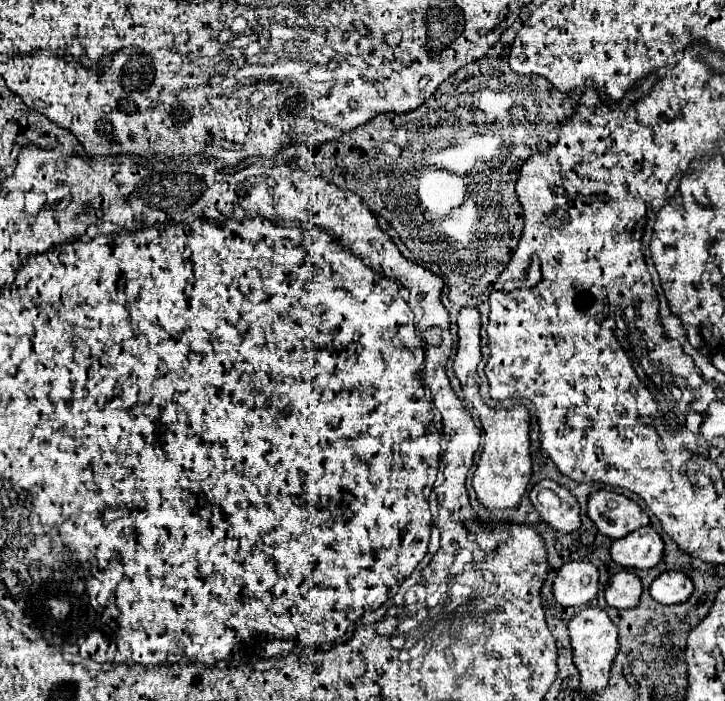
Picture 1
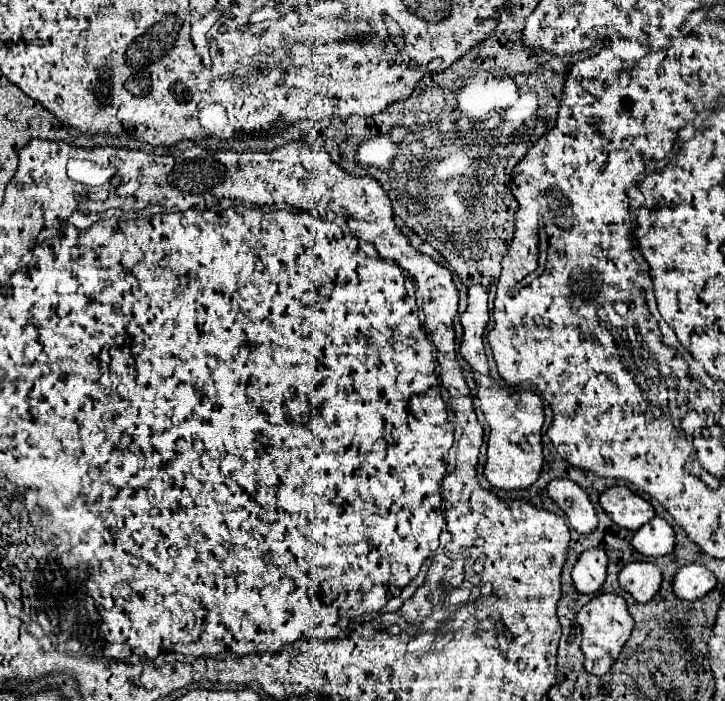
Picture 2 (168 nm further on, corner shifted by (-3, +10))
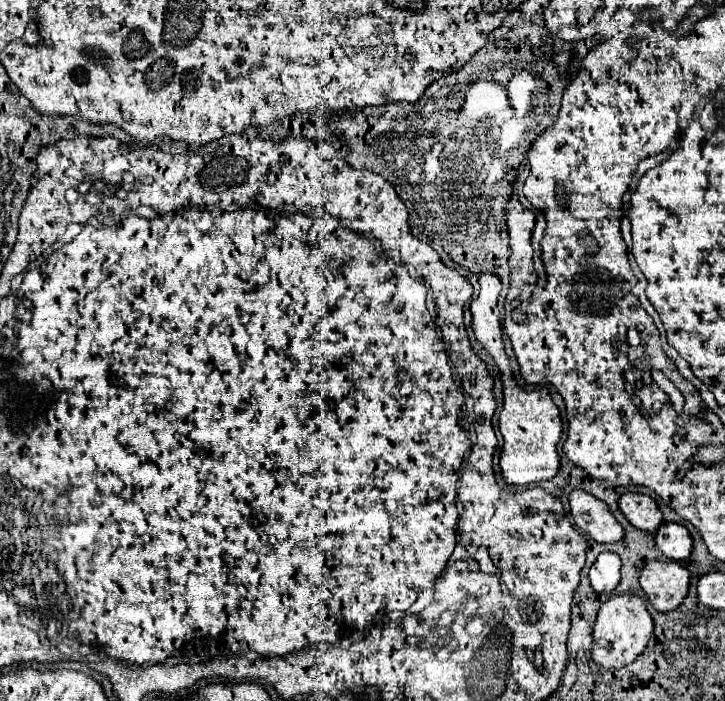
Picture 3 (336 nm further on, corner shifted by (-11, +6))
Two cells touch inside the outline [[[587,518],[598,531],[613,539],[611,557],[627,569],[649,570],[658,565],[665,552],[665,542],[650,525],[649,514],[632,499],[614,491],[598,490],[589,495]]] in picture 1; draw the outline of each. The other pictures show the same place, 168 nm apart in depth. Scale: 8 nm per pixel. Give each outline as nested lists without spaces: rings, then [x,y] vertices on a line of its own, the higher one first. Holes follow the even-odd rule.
[[[601,489],[590,494],[587,506],[588,521],[594,524],[598,528],[598,531],[602,535],[609,537],[609,539],[621,539],[632,533],[632,531],[650,524],[649,514],[644,512],[638,503],[614,491]]]
[[[645,525],[632,533],[613,540],[611,557],[627,569],[649,570],[658,565],[665,552],[665,542],[652,528]]]

